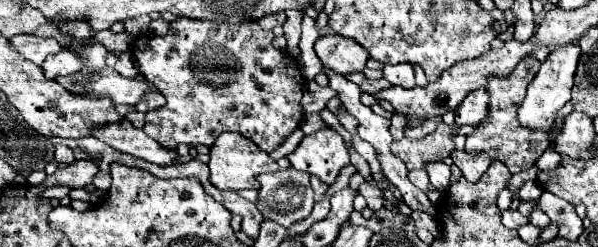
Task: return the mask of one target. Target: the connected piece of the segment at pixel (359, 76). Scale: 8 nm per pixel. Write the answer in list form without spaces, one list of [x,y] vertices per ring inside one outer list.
[[[349,73],[349,75],[345,75],[349,81],[353,81],[353,83],[357,83],[363,91],[367,91],[367,93],[379,93],[381,89],[385,89],[385,87],[389,87],[389,83],[385,81],[385,79],[377,79],[377,81],[371,81],[371,79],[367,79],[363,73]]]

